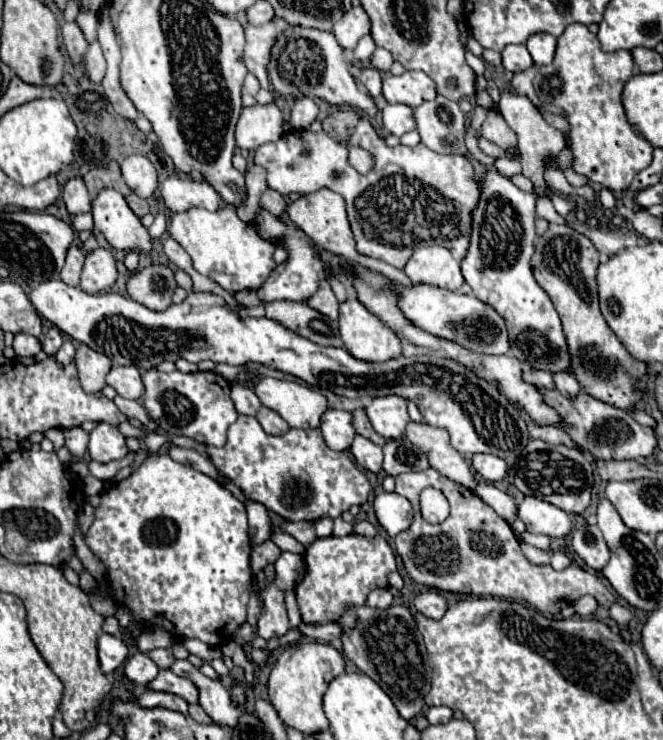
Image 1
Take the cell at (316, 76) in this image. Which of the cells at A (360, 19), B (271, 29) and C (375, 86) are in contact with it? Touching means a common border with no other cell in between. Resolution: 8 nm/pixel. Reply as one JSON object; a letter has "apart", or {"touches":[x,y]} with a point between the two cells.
{"A":{"touches":[337,42]},"B":{"touches":[270,58]},"C":{"touches":[369,95]}}

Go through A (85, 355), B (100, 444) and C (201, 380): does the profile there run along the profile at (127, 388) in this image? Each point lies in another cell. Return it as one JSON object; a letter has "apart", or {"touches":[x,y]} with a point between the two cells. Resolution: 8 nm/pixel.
{"A":{"touches":[106,375]},"B":"apart","C":{"touches":[143,385]}}

